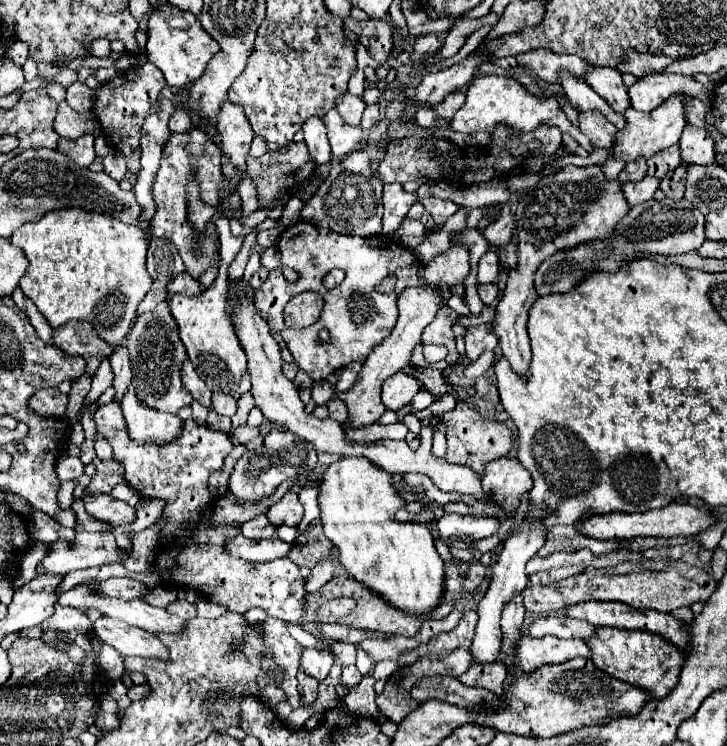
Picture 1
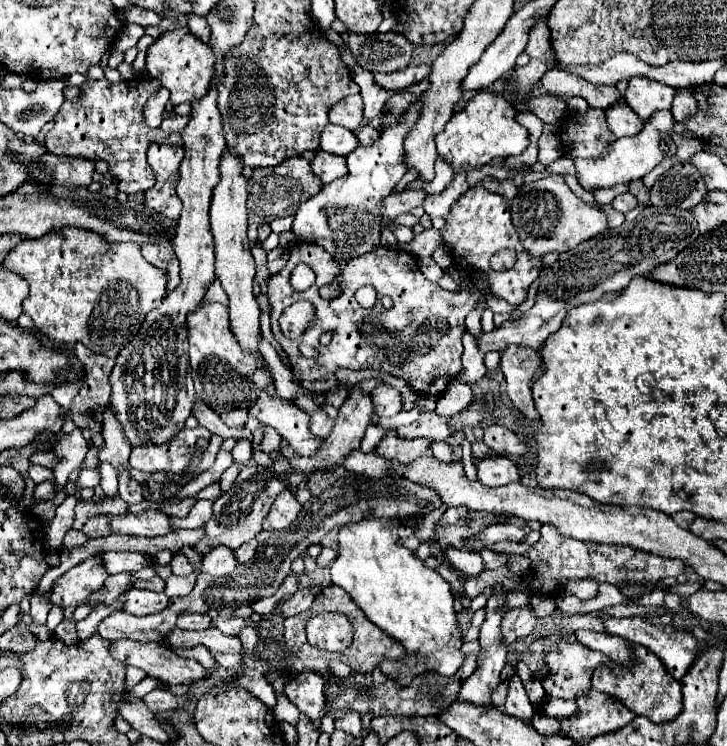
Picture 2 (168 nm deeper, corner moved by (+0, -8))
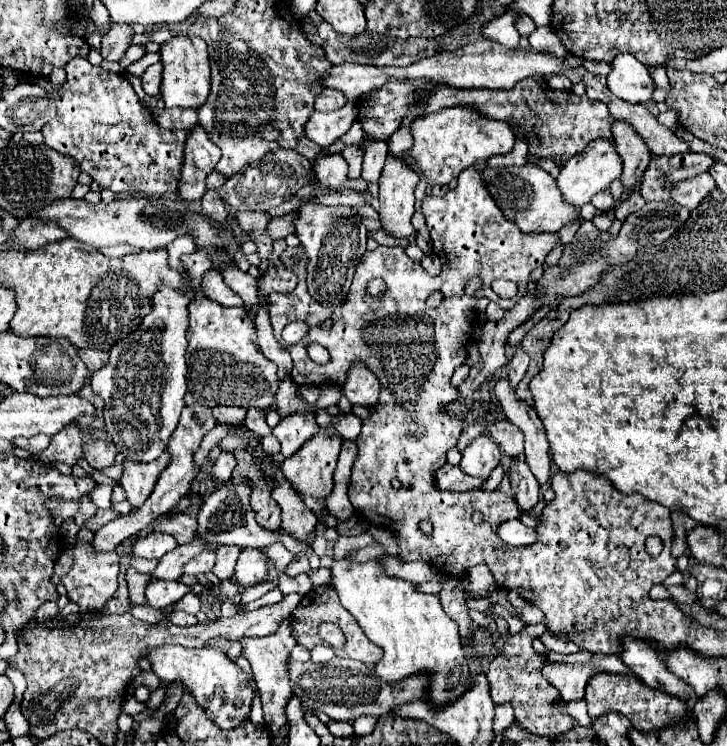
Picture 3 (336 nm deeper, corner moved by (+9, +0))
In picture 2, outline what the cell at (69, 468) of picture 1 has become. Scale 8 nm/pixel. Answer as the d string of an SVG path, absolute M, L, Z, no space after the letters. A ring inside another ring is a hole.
M82 469L80 471L80 477L78 477L78 481L76 481L76 485L78 487L98 487L98 483L100 483L100 471L98 469Z

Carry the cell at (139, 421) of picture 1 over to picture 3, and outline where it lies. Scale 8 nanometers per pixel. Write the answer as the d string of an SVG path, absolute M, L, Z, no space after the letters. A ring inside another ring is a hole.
M167 449L159 459L153 463L133 463L131 459L125 459L123 463L123 475L121 475L121 485L127 493L127 499L133 507L139 507L149 493L153 491L161 471L169 465L169 453Z

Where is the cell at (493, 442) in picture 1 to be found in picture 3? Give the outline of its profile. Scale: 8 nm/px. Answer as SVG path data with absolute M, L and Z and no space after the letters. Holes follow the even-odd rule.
M507 419L503 421L489 421L487 423L487 435L493 437L493 441L511 457L523 453L523 433L519 427L509 423Z

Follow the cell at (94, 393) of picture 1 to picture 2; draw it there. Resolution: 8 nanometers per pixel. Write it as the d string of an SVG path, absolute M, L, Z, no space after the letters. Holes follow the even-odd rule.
M74 429L72 435L62 435L56 441L54 447L52 447L52 451L58 457L58 463L52 467L52 471L56 475L56 481L60 485L66 485L68 475L74 469L80 469L82 467L84 457L86 457L86 451L88 451L88 443L82 437L82 431L80 429Z

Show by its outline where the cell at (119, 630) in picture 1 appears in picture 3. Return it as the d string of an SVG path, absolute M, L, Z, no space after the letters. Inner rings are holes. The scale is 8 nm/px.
M161 645L153 647L153 651L147 653L147 659L151 661L151 671L163 683L181 681L219 727L231 729L239 725L243 719L247 719L251 711L253 689L247 683L247 675L225 653L211 647L187 649L181 645Z

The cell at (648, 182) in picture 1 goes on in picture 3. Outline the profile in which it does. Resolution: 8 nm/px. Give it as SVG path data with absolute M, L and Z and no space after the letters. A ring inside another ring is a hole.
M605 189L605 191L597 193L597 195L591 199L591 203L595 205L595 209L599 209L599 211L609 211L609 209L615 209L615 205L617 205L619 201L621 201L621 199L613 197L609 189Z

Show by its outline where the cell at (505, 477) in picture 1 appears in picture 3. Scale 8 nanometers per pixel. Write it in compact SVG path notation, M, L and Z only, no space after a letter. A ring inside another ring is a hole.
M481 435L463 449L463 459L459 467L467 475L487 479L491 471L499 465L499 461L501 461L501 449L497 447L497 443L491 437Z

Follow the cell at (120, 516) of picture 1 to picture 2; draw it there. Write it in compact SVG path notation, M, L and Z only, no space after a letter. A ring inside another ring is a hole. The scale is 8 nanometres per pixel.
M148 509L142 513L128 513L128 515L114 515L110 517L110 525L112 525L112 531L120 535L158 537L174 531L168 515L156 509Z

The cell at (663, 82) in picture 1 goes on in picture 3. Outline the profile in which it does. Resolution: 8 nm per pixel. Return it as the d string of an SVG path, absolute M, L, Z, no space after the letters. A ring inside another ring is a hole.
M629 53L613 59L613 71L607 75L609 89L627 103L647 103L653 97L655 85L649 69Z

